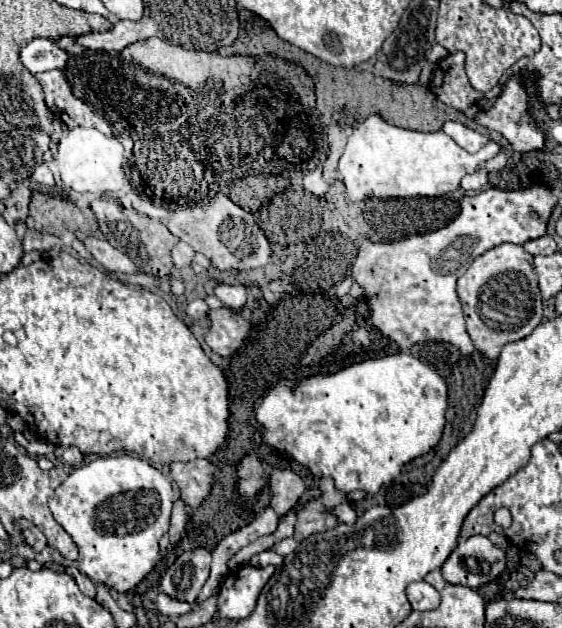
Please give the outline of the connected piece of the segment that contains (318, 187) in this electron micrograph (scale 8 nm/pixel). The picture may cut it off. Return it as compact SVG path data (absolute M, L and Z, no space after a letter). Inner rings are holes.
M318 164L316 169L306 173L303 177L304 189L319 197L329 189L329 185L323 179L322 166Z

